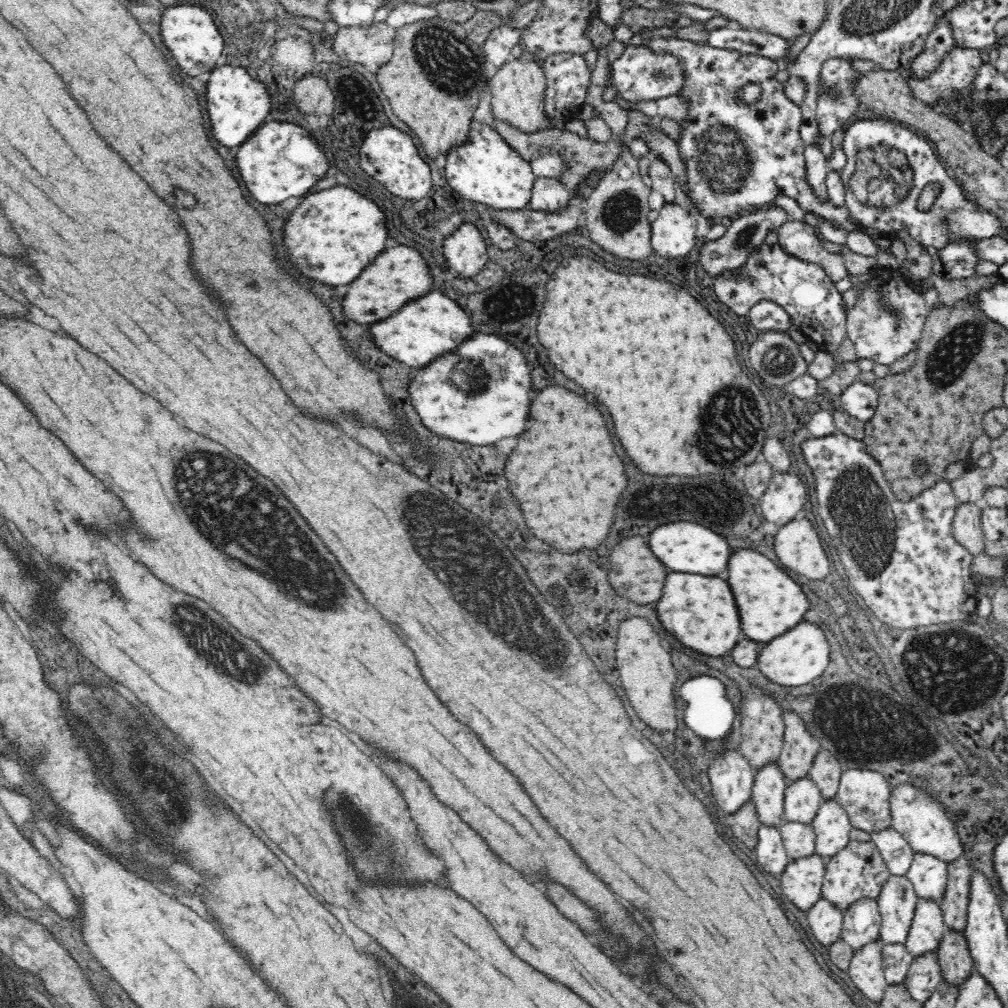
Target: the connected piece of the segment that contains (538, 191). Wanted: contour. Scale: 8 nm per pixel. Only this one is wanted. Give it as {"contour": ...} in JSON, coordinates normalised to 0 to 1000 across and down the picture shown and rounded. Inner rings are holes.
{"contour":[[[533,176],[527,188],[528,207],[542,211],[561,209],[567,196],[563,185],[554,178]]]}

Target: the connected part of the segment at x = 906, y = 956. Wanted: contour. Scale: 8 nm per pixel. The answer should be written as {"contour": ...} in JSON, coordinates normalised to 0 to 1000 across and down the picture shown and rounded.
{"contour":[[[877,937],[874,948],[881,977],[895,977],[906,953],[906,946],[901,944],[898,937]]]}

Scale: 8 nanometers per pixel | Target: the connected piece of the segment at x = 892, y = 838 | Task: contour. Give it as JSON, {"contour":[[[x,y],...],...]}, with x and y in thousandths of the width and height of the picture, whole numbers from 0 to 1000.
{"contour":[[[879,822],[864,827],[864,834],[871,840],[878,859],[885,869],[900,869],[908,846],[899,832],[889,822]]]}

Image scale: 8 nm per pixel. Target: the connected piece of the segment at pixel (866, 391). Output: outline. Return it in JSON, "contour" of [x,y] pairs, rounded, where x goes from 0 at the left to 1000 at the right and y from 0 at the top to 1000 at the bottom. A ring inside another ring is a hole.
{"contour":[[[848,377],[833,393],[835,407],[848,416],[861,420],[871,405],[872,392],[865,383]]]}

